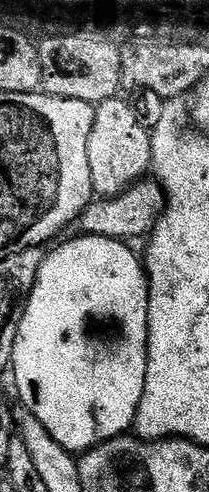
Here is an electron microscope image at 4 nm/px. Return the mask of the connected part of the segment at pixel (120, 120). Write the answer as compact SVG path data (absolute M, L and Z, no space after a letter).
M114 96L95 105L93 131L89 131L89 175L100 198L119 196L124 189L144 180L151 168L150 132L137 123L132 102L119 100Z

